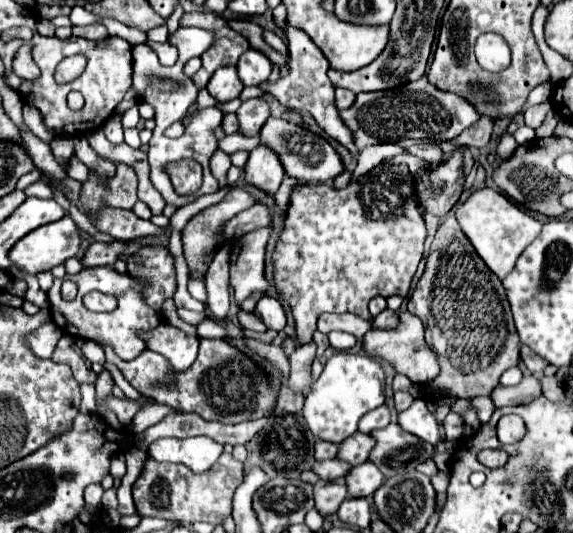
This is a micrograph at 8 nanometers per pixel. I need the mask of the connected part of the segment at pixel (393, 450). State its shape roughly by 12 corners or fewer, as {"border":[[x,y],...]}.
{"border":[[395,422],[377,432],[369,460],[385,478],[409,472],[431,444]]}

